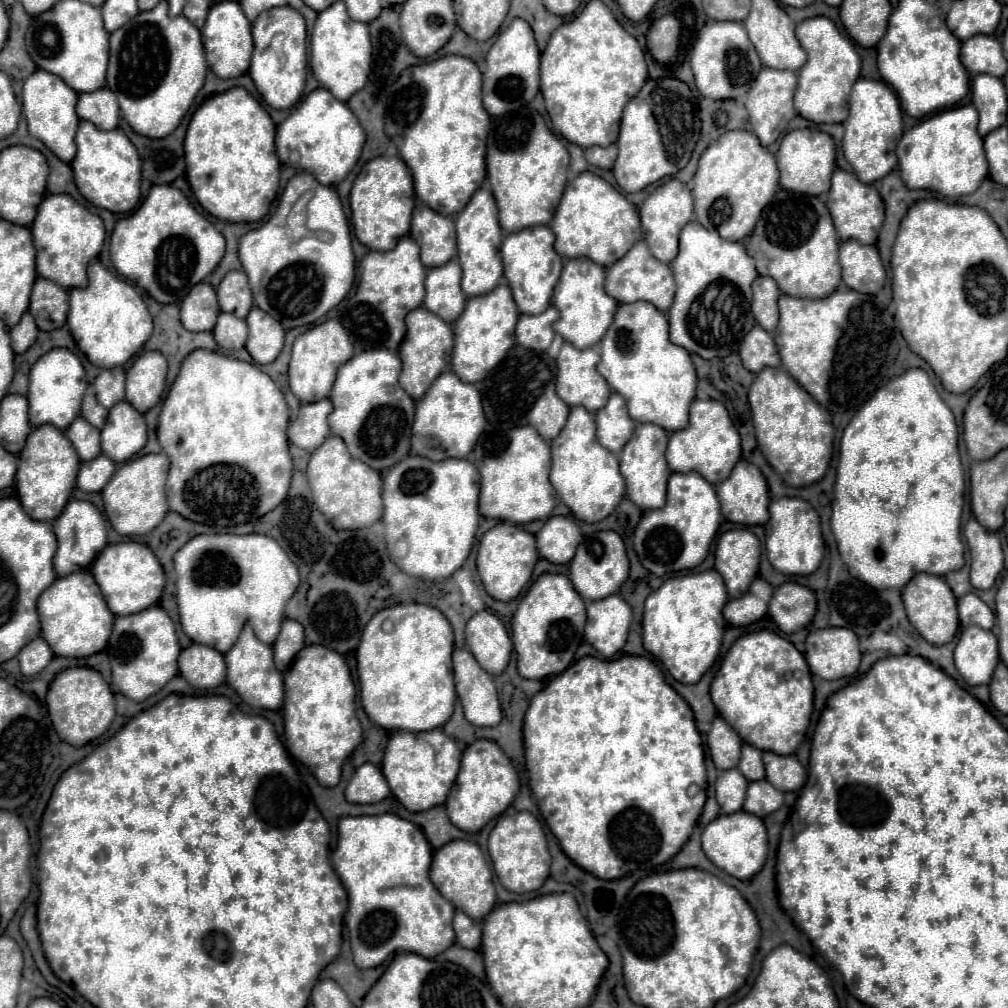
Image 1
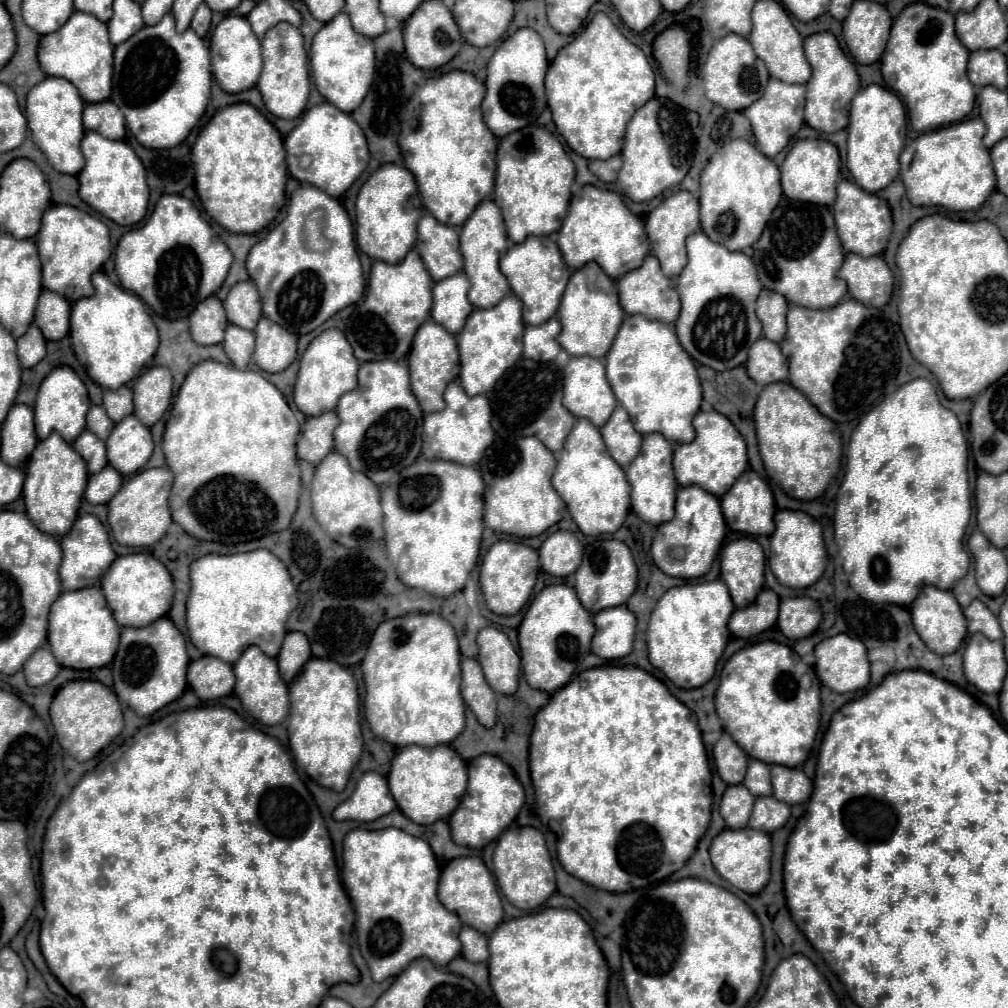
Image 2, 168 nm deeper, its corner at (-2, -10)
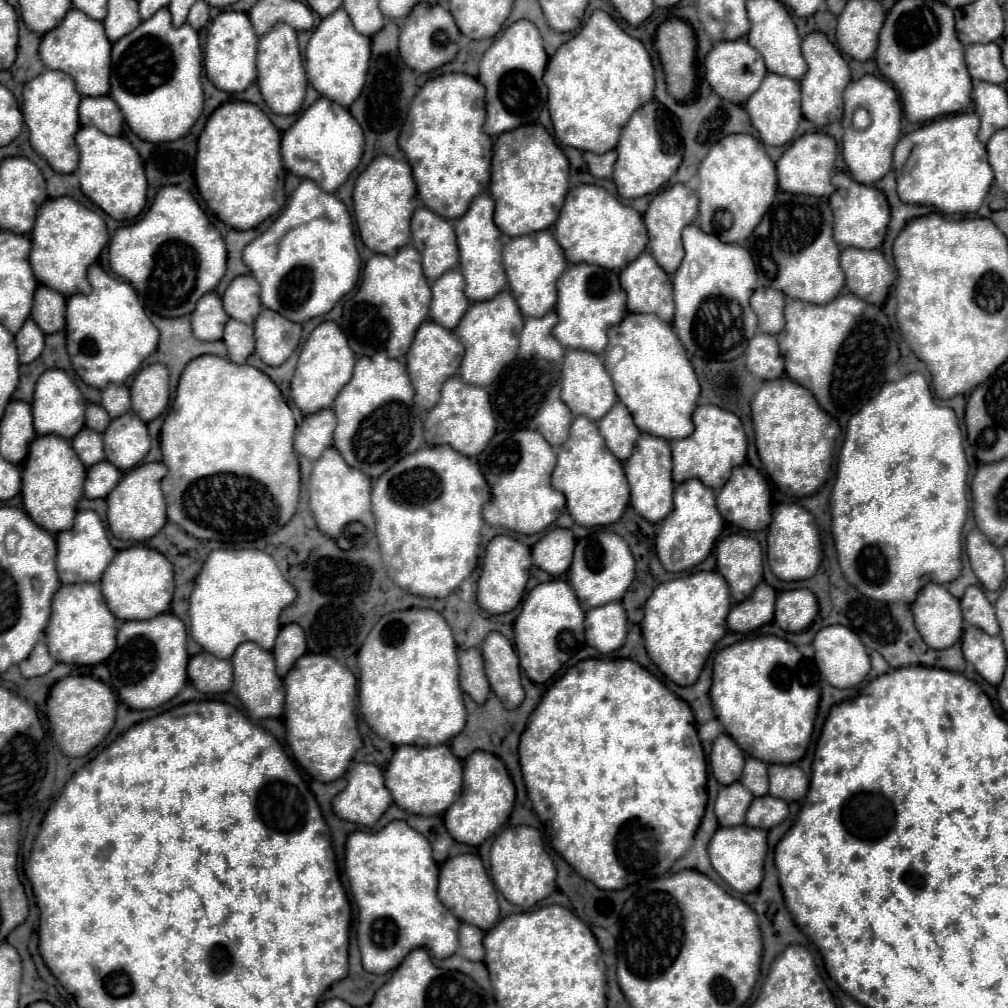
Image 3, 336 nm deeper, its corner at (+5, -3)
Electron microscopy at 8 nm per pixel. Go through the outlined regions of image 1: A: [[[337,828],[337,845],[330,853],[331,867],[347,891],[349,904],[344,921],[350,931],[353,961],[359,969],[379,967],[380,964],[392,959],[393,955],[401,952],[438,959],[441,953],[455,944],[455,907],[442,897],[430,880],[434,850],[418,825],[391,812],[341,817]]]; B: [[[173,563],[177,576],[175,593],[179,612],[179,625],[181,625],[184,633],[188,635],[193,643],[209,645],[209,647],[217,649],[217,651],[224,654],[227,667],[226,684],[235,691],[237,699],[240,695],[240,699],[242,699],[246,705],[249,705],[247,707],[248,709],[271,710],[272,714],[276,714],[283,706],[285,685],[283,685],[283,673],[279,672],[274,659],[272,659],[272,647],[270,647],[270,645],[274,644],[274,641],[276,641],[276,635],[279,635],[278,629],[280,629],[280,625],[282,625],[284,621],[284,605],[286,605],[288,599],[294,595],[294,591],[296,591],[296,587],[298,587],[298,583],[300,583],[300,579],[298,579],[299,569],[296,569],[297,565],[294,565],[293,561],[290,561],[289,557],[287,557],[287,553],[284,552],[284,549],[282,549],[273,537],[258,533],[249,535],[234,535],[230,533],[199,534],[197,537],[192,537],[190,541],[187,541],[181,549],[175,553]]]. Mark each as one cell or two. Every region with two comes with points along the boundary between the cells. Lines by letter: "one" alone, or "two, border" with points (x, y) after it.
A: one
B: two, border (269, 645), (260, 640), (247, 624), (224, 654)

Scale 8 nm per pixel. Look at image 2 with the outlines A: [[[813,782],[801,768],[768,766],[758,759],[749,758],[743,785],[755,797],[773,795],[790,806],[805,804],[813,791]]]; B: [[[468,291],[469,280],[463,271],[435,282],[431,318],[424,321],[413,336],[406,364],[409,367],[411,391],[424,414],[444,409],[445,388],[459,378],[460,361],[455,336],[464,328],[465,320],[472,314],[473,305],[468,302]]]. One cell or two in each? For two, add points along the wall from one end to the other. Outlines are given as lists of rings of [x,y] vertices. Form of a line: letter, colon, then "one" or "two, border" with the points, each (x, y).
A: two, border (771, 766), (769, 771), (773, 794)
B: two, border (430, 318), (443, 327), (455, 335)

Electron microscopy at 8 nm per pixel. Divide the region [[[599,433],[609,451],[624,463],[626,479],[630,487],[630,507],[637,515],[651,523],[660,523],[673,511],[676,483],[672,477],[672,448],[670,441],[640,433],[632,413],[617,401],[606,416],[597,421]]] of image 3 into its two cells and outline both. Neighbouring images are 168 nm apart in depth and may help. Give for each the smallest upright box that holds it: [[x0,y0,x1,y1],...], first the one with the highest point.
[[597,401,640,462],[624,433,676,523]]

